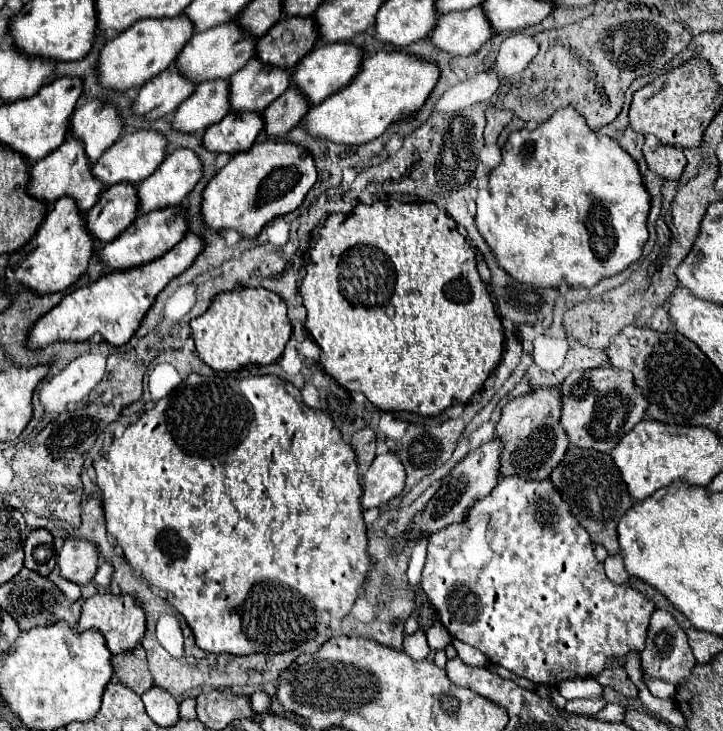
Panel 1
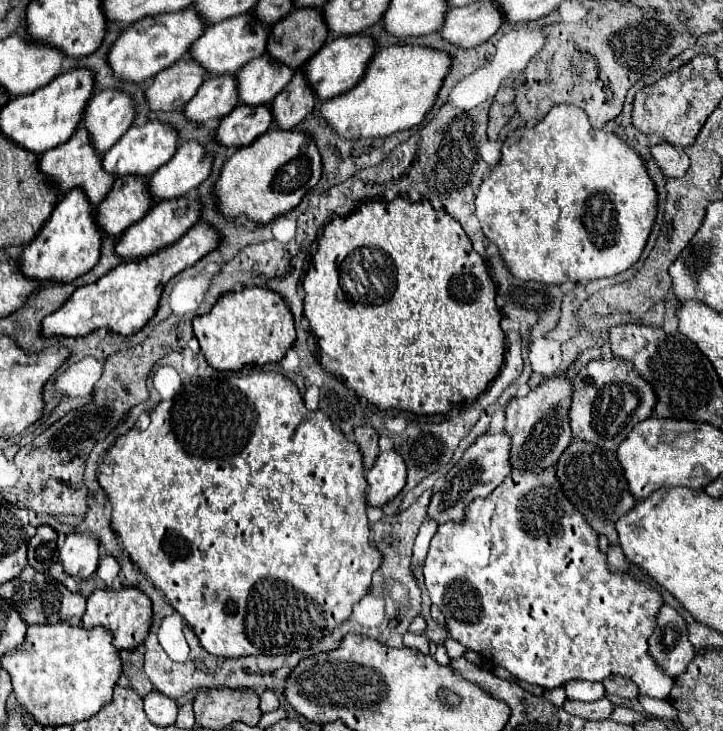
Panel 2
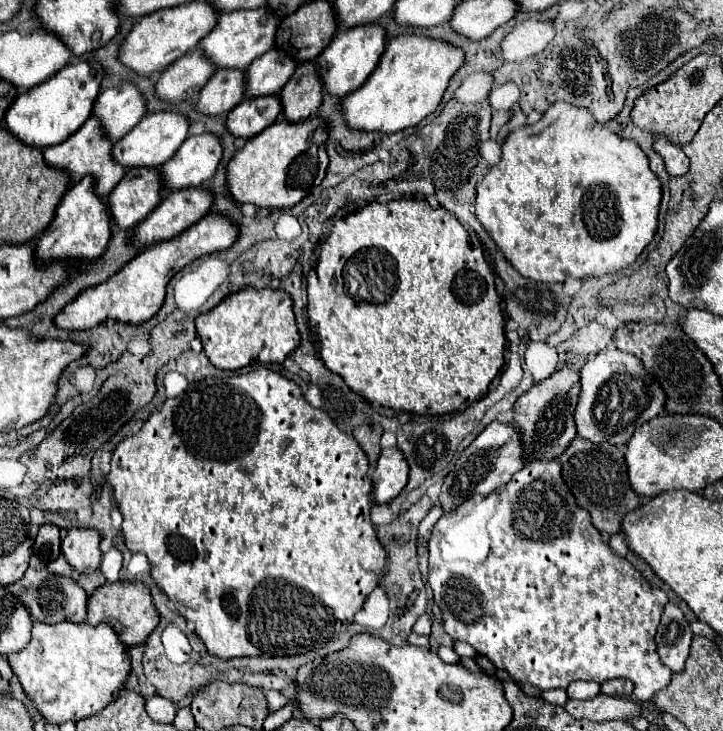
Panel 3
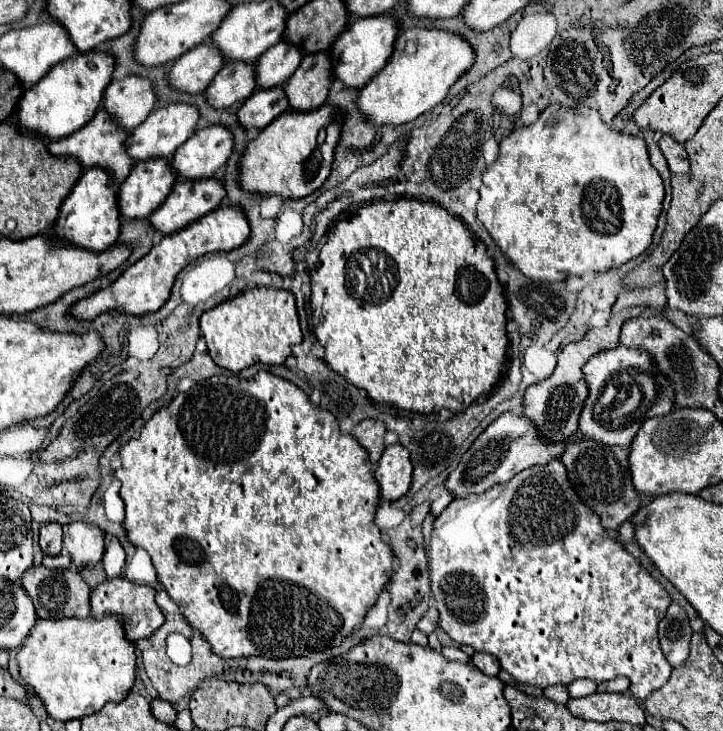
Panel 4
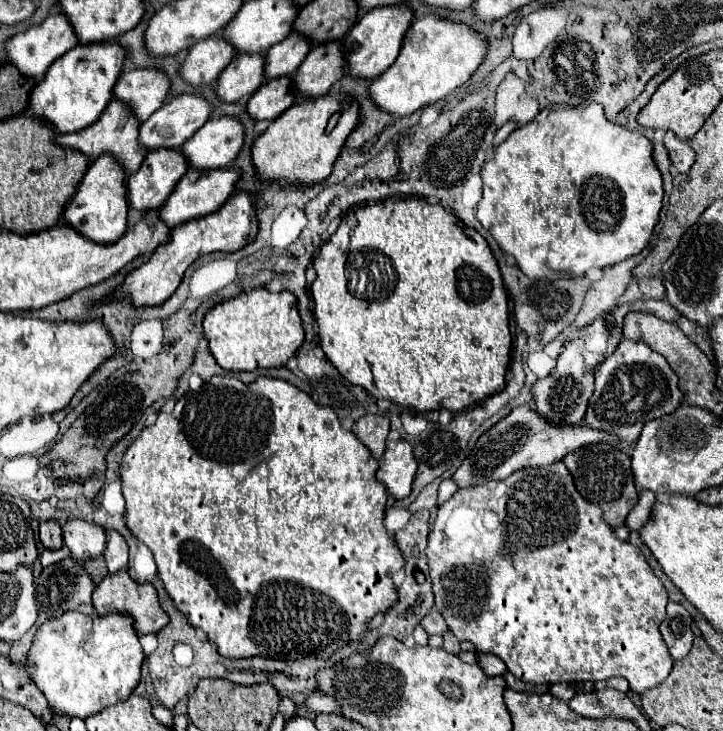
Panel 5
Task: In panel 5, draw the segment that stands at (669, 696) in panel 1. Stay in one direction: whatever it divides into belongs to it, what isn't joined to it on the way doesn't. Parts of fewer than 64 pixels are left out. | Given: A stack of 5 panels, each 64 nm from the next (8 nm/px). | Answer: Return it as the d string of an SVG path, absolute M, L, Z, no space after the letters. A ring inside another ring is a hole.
M556 462L544 468L524 468L520 472L514 472L506 480L490 480L478 488L466 488L458 490L450 502L438 508L438 516L434 526L428 534L428 546L426 546L430 576L432 576L432 588L436 596L436 608L444 616L448 630L460 640L468 640L476 646L480 652L492 652L496 654L512 672L516 678L530 682L530 684L556 684L556 682L598 682L608 680L612 676L622 676L630 682L630 690L636 694L644 694L646 690L652 690L660 686L666 676L672 670L672 658L664 646L664 640L660 636L660 622L666 616L666 604L668 604L668 592L662 586L662 582L654 576L650 566L646 564L644 556L638 548L630 546L628 542L618 540L612 534L612 528L602 520L600 508L586 502L574 482L570 472L566 470L564 462Z

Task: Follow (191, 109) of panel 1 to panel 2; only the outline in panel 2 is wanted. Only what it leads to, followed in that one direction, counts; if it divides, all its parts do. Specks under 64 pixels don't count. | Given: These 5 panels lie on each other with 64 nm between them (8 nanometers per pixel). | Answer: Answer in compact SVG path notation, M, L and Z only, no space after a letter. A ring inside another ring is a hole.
M230 74L206 76L196 96L186 104L188 122L202 124L212 118L224 118L236 106L236 80Z

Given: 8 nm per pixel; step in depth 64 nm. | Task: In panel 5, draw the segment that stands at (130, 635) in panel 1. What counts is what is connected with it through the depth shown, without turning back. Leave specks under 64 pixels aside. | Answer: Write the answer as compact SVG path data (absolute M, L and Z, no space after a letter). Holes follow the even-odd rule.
M120 570L116 574L108 574L96 586L96 590L92 594L92 602L94 602L94 610L98 612L98 616L112 614L112 612L130 616L134 620L134 628L136 628L138 636L144 636L144 634L150 634L150 632L158 632L164 624L168 624L168 616L158 604L156 588L152 584L138 584L138 582L134 582L130 578L128 570Z

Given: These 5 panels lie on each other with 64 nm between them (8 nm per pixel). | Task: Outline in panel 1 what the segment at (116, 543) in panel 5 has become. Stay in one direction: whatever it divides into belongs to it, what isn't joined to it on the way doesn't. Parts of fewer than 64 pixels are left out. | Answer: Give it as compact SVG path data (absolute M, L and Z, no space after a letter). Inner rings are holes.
M102 562L100 568L98 568L98 572L96 572L96 576L94 576L94 582L98 586L106 588L106 586L110 586L110 574L112 574L112 566L106 564L106 562Z

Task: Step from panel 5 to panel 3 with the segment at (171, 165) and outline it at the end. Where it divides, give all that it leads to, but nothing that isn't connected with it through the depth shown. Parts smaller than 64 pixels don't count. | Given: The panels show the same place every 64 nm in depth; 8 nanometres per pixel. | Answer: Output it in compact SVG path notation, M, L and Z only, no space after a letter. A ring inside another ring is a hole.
M128 170L110 192L108 212L120 230L134 228L158 206L162 196L156 174L158 170Z

